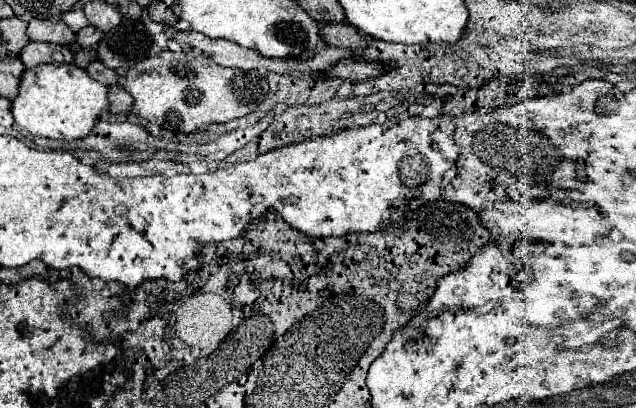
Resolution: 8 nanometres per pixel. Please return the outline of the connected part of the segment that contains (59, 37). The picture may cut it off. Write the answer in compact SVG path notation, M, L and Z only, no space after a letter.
M31 19L27 25L27 35L31 41L71 45L77 41L77 35L63 23L51 19Z

